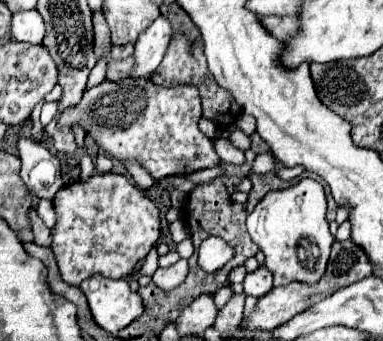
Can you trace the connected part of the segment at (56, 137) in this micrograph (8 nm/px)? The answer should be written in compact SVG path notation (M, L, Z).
M56 118L46 126L46 134L52 136L52 144L60 154L72 154L78 148L74 134L68 128L56 128Z

